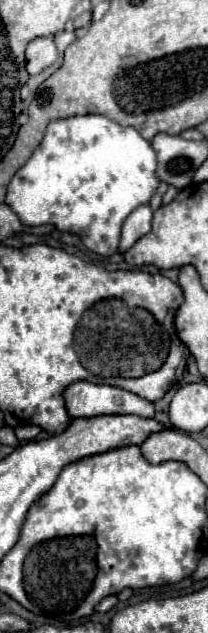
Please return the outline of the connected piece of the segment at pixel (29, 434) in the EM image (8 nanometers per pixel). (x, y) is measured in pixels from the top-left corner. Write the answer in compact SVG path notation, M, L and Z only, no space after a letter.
M24 425L24 427L16 427L16 437L24 443L24 441L32 441L38 437L38 433L42 431L38 425Z

